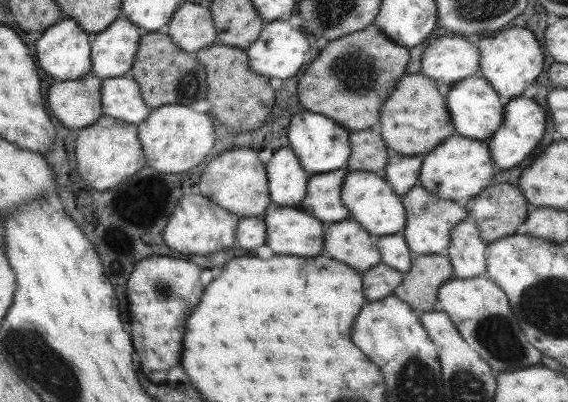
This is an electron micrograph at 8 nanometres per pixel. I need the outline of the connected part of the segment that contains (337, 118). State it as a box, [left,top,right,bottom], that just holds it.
[298,25,409,131]

